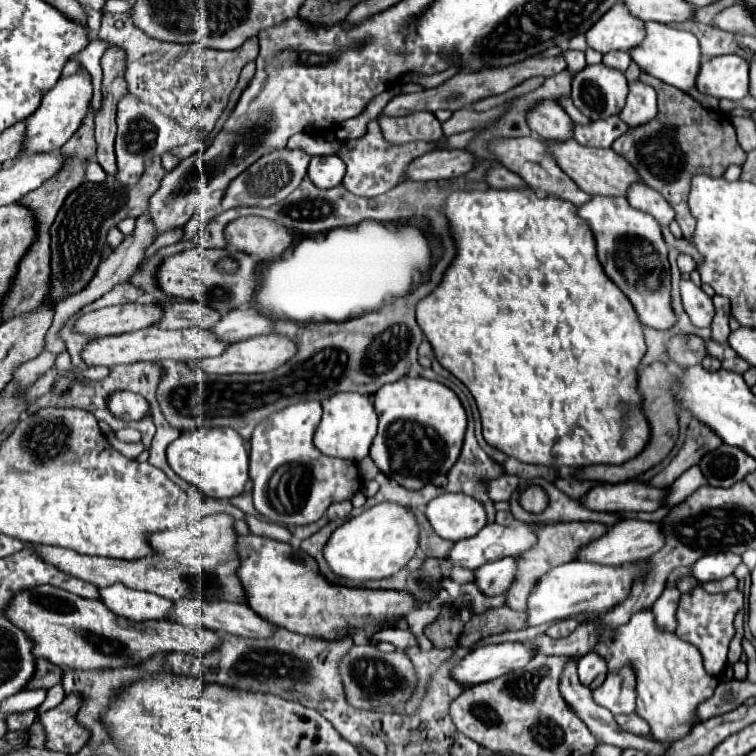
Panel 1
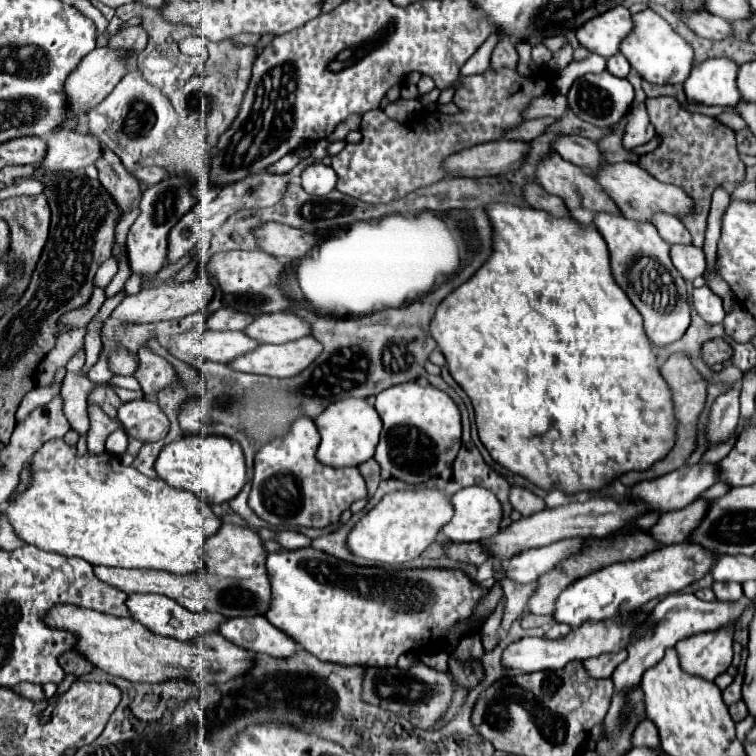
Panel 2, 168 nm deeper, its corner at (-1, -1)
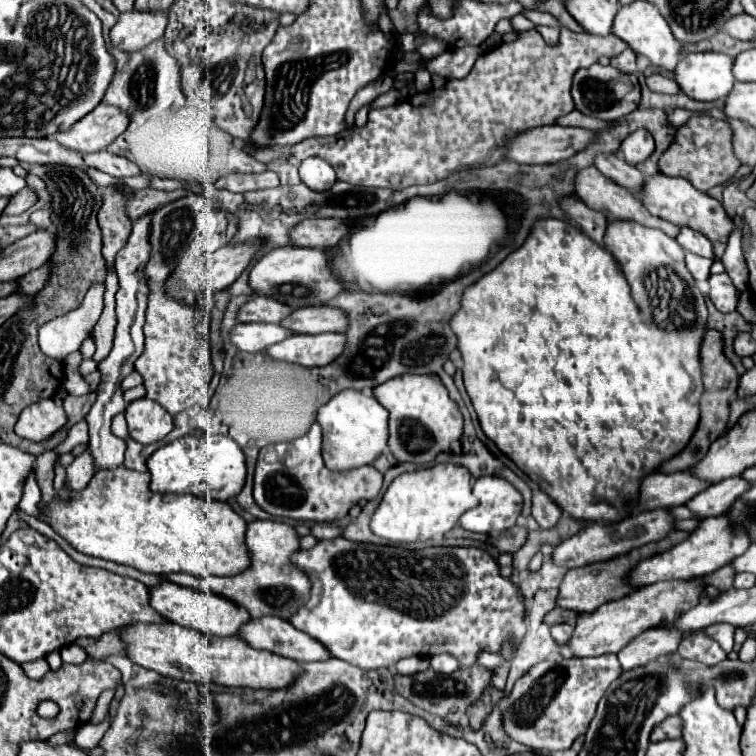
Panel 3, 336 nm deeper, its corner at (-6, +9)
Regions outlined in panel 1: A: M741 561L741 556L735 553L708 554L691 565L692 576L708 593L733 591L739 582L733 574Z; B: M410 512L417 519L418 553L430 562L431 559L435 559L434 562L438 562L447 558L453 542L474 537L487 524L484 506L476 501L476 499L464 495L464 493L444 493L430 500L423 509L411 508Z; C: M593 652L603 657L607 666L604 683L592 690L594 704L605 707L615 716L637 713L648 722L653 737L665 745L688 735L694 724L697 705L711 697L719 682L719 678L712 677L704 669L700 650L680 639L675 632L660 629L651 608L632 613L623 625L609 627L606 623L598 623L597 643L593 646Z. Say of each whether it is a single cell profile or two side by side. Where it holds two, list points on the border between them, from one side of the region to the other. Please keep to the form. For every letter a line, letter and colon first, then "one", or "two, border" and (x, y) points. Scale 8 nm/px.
A: two, border (732, 574), (708, 580), (702, 584)
B: two, border (422, 509), (421, 511), (431, 529), (440, 537), (452, 542)
C: two, border (607, 674), (625, 666), (632, 671), (633, 691), (636, 695), (635, 711)

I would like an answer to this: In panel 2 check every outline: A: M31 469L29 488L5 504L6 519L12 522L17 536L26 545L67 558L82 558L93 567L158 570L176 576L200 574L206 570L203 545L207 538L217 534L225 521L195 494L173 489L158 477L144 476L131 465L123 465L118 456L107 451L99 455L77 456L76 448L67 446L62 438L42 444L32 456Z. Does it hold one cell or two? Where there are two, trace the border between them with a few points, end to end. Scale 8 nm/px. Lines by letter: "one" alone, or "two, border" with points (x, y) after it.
A: one

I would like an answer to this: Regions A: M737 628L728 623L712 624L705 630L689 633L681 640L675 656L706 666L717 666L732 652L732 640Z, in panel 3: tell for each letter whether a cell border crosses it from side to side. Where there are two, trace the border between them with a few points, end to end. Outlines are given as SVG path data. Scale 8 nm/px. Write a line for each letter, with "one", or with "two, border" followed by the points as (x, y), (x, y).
A: two, border (705, 630), (716, 641), (727, 654)

